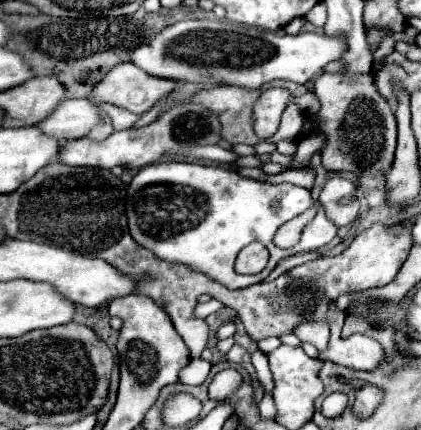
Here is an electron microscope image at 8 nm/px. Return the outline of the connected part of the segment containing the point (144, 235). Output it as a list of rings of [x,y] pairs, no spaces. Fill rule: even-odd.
[[[165,161],[139,169],[127,187],[125,213],[131,237],[157,259],[183,263],[189,269],[203,273],[211,281],[225,285],[227,289],[243,289],[253,283],[261,283],[281,259],[315,251],[337,235],[337,227],[325,217],[323,207],[319,207],[315,225],[307,225],[303,229],[301,241],[295,247],[281,249],[273,243],[275,231],[311,205],[315,205],[315,201],[311,199],[309,191],[297,185],[271,185],[247,179],[227,167]],[[273,201],[281,205],[281,213],[271,209]],[[253,241],[261,241],[269,249],[269,263],[257,275],[239,275],[233,269],[235,257],[245,245]]]

